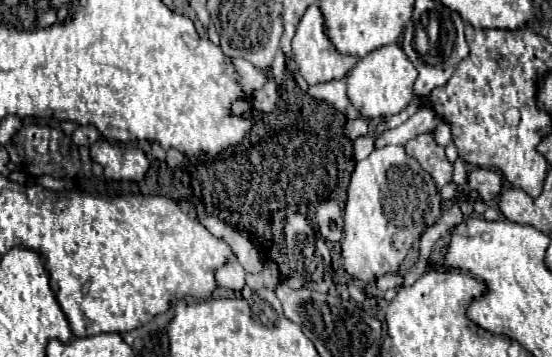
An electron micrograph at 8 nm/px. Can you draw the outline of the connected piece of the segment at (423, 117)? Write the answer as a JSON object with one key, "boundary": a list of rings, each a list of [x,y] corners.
{"boundary":[[[421,106],[407,122],[403,122],[401,126],[393,128],[393,130],[385,130],[377,142],[375,142],[375,148],[381,148],[381,146],[389,146],[389,144],[395,144],[395,146],[405,146],[407,140],[411,140],[413,136],[421,134],[421,132],[433,132],[435,126],[439,124],[439,116],[433,112],[431,106]]]}

